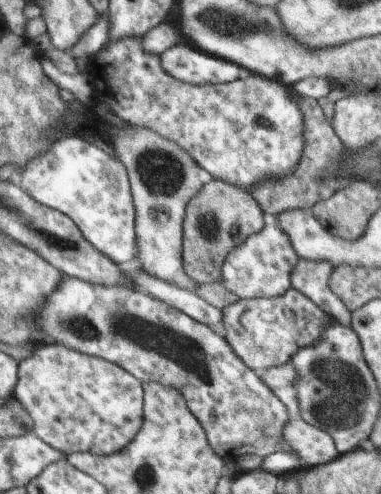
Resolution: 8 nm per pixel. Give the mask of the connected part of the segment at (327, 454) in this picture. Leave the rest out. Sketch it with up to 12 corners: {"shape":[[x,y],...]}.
{"shape":[[302,418],[284,437],[306,468],[341,455],[332,436]]}

